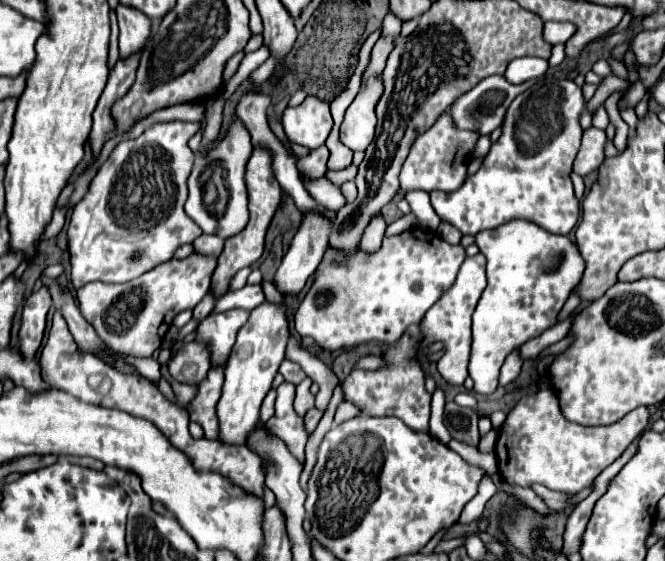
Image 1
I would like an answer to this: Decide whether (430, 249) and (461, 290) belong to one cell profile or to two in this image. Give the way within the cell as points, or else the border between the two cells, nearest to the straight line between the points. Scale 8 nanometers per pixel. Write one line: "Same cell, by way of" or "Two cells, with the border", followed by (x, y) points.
Two cells, with the border (428, 312), (428, 309), (431, 309), (432, 305), (435, 305), (436, 301), (440, 300), (441, 294), (446, 293), (452, 287), (458, 271), (467, 256)

